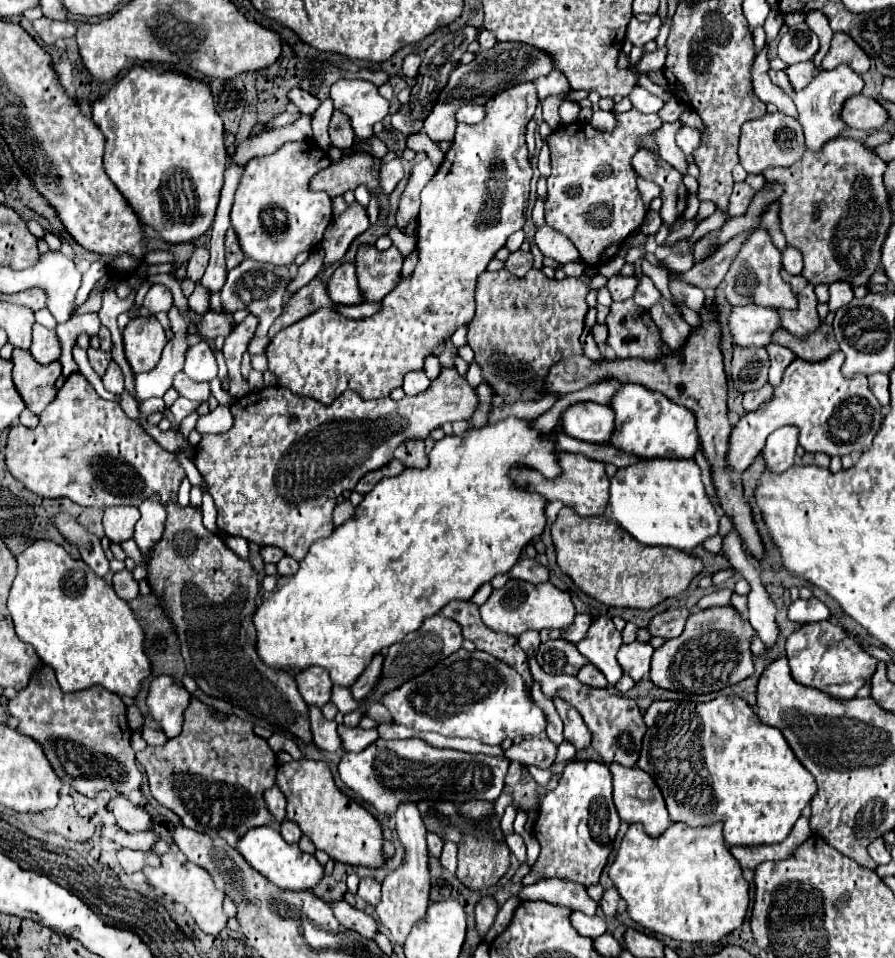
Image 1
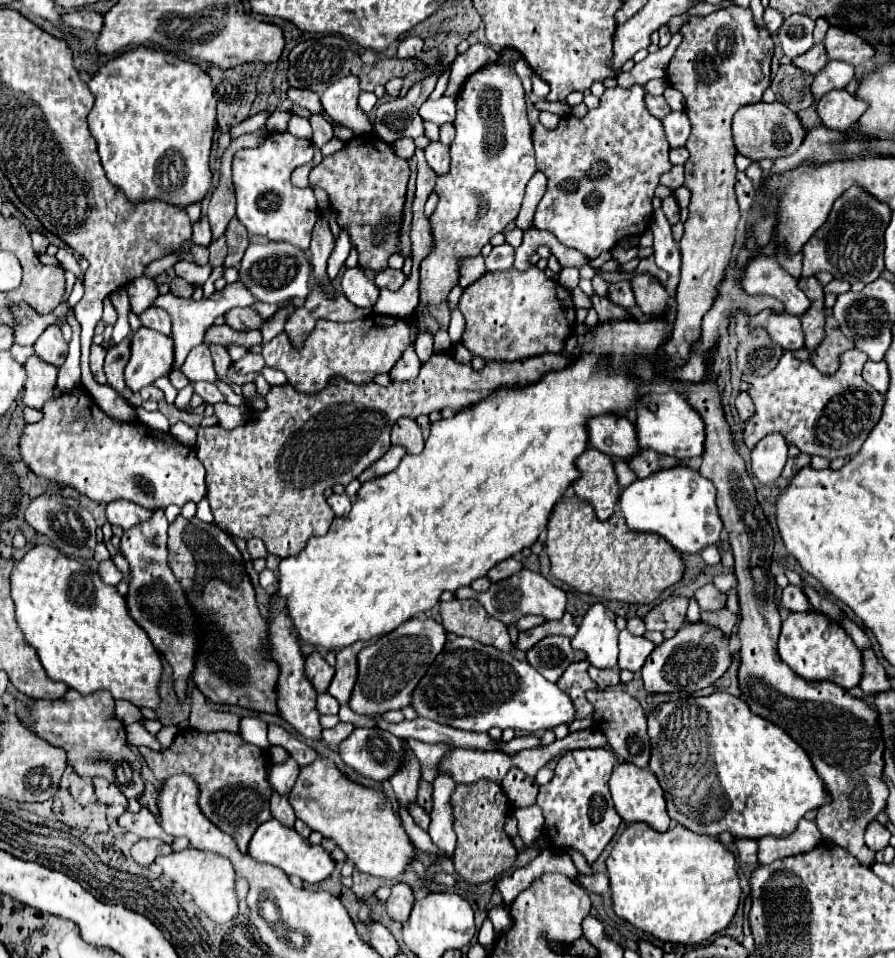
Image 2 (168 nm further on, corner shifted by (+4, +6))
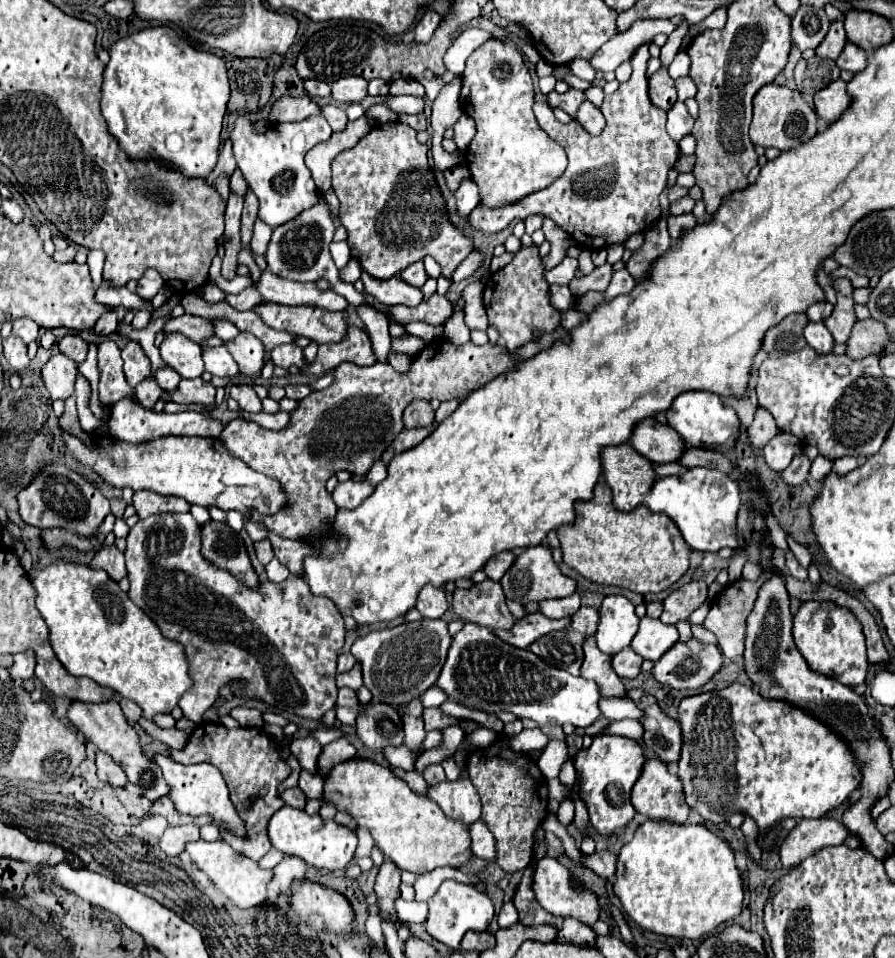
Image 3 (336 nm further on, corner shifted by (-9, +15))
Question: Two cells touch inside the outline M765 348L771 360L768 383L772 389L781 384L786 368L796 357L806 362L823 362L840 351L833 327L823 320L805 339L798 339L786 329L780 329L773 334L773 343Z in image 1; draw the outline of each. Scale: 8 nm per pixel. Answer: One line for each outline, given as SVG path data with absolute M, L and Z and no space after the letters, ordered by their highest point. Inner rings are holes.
M823 320L818 329L805 339L798 339L786 329L780 329L773 334L773 343L789 348L797 358L806 362L823 362L840 351L833 327Z
M771 343L765 348L771 360L768 383L774 389L781 384L786 368L796 359L796 355L789 348L776 343Z

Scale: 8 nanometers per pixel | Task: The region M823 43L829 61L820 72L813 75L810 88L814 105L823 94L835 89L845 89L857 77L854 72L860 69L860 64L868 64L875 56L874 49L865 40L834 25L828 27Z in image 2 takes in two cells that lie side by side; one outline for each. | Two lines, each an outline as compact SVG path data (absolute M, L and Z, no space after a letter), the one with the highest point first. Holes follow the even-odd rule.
M834 25L828 27L823 43L829 60L848 62L856 69L875 56L874 49L865 40Z
M829 60L826 66L813 75L810 85L814 105L820 101L823 94L835 89L845 89L857 77L857 69L841 60Z

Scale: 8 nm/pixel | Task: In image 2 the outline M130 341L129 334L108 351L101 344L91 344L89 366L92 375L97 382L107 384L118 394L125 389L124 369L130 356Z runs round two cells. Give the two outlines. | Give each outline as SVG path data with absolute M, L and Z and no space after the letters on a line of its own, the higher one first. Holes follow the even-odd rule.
M129 334L122 342L115 343L114 348L107 351L103 364L107 386L113 388L118 394L122 394L125 389L124 369L130 356L130 341Z
M91 344L89 355L89 366L91 373L100 384L107 384L106 375L103 372L103 364L105 362L107 351L101 344Z

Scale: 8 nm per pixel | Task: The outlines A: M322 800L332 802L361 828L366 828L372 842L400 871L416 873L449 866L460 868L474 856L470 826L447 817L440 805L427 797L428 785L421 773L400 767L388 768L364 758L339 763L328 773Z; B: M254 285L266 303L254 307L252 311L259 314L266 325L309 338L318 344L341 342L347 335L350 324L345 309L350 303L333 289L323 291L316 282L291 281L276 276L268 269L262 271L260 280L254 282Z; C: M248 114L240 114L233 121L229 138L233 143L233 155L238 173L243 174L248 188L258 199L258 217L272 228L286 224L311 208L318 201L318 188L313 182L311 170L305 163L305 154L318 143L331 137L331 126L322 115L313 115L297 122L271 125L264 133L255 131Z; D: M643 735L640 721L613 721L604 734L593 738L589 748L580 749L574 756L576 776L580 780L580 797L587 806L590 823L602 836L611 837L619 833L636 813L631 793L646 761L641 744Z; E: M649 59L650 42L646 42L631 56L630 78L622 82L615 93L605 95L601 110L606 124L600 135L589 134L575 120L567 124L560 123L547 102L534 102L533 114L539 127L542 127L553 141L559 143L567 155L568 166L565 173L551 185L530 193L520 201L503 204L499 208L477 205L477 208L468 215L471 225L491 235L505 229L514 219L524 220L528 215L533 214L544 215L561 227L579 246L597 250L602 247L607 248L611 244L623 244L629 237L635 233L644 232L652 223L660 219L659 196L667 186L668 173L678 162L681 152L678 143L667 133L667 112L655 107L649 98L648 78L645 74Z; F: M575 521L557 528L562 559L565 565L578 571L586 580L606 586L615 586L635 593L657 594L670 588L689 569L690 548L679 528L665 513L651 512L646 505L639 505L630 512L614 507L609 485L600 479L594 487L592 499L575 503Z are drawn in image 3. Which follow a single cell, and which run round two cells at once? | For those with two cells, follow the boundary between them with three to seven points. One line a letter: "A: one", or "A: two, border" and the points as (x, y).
A: two, border (387, 768), (401, 778), (415, 792), (426, 796)
B: two, border (266, 302), (290, 306), (305, 305), (344, 312)
C: one
D: two, border (604, 734), (610, 733), (626, 736), (640, 743)
E: one
F: one

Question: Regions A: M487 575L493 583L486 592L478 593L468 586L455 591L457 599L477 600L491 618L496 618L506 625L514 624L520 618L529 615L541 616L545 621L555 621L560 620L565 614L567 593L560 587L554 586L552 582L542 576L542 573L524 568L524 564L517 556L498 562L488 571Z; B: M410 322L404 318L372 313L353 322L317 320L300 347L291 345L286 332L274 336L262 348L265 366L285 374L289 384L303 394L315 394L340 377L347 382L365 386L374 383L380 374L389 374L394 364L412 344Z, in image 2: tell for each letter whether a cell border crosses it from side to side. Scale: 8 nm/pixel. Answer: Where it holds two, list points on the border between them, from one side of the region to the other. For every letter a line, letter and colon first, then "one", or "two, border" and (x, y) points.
A: two, border (524, 569), (508, 576), (493, 583)
B: one

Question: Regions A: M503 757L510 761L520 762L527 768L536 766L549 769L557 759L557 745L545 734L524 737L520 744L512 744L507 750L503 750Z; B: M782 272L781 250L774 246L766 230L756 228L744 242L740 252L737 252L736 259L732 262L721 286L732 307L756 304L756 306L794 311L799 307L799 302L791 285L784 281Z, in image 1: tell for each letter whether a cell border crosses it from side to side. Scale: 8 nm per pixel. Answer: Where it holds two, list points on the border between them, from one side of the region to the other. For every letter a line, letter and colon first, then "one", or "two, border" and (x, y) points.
A: one
B: one

